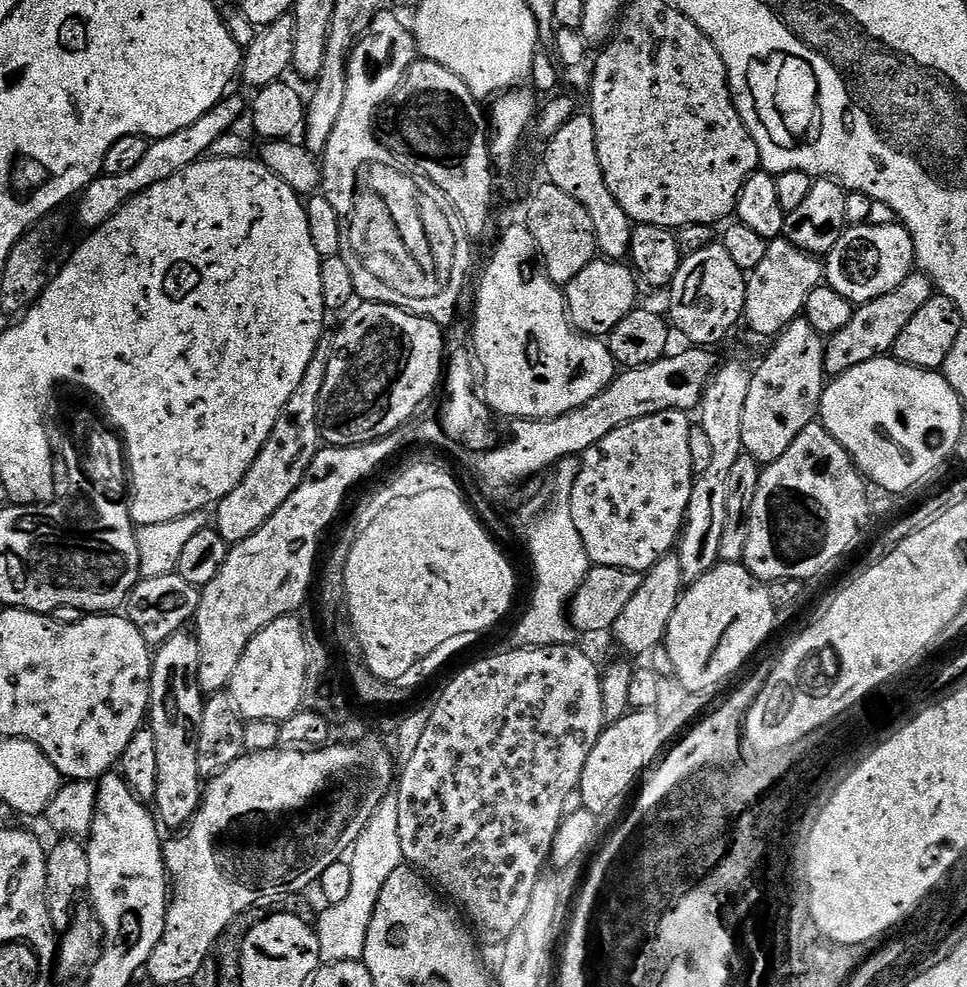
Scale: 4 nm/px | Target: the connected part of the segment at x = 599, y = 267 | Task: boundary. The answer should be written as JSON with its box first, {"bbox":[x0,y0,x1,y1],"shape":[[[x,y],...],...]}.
{"bbox":[566,258,638,337],"shape":[[[607,258],[593,260],[586,270],[582,270],[582,274],[578,274],[578,278],[566,286],[568,319],[572,321],[573,328],[585,336],[607,337],[614,326],[618,326],[618,322],[622,322],[622,318],[637,307],[636,284],[638,277],[627,263],[613,262]]]}

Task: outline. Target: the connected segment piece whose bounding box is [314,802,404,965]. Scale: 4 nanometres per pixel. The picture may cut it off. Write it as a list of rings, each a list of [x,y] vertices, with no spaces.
[[[385,802],[370,818],[366,830],[358,838],[350,853],[350,898],[346,902],[330,904],[315,917],[314,927],[318,938],[321,965],[338,962],[354,962],[364,959],[366,934],[370,930],[370,918],[374,918],[374,906],[378,906],[378,894],[386,886],[386,878],[404,864],[402,842],[398,842],[398,810],[395,803]]]

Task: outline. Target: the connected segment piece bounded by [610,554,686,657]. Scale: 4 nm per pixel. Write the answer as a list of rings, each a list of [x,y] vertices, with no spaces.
[[[679,555],[663,556],[650,571],[643,573],[643,578],[638,594],[634,594],[626,610],[618,614],[618,622],[614,622],[610,632],[611,635],[616,635],[622,651],[629,652],[632,656],[647,657],[656,647],[663,645],[664,636],[670,626],[670,618],[674,618],[674,610],[686,587]]]

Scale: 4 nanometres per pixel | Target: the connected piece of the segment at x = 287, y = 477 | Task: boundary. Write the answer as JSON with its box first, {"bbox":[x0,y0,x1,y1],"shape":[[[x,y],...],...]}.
{"bbox":[214,339,332,545],"shape":[[[321,339],[310,366],[306,366],[302,382],[298,382],[298,390],[294,390],[290,402],[286,402],[270,438],[262,446],[246,478],[242,478],[242,482],[238,482],[238,486],[234,486],[234,490],[230,490],[230,494],[226,494],[226,498],[215,505],[214,527],[228,545],[241,544],[243,540],[250,538],[250,534],[257,532],[275,514],[278,506],[282,506],[282,502],[286,502],[286,498],[290,498],[290,494],[294,494],[294,490],[298,490],[300,483],[307,478],[310,466],[322,447],[318,402],[331,357],[332,340]]]}

